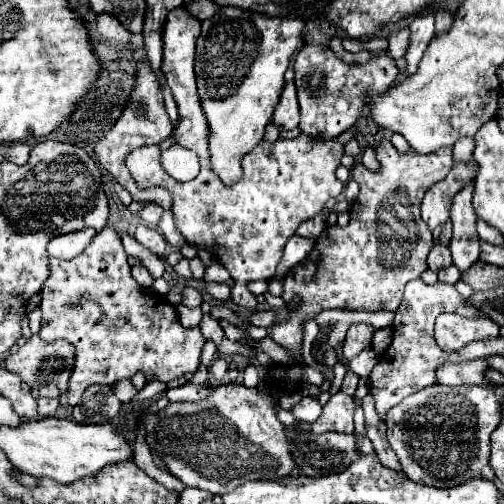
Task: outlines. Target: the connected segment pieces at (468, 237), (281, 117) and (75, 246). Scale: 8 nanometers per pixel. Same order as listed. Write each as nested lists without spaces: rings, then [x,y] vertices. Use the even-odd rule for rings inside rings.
[[[473,182],[459,190],[451,204],[451,222],[453,222],[453,240],[449,244],[453,254],[453,264],[465,272],[479,260],[479,236],[475,230],[475,210],[471,206]]]
[[[293,82],[285,84],[283,94],[281,94],[279,104],[275,108],[275,114],[273,114],[273,122],[277,126],[281,126],[283,130],[297,128],[297,124],[299,124],[299,104],[297,104],[297,92],[295,92]]]
[[[83,228],[79,232],[73,234],[63,234],[57,236],[49,242],[47,252],[51,258],[61,258],[61,260],[69,260],[75,258],[77,254],[81,254],[85,250],[85,246],[93,240],[93,236],[97,234],[97,230],[93,228]]]

